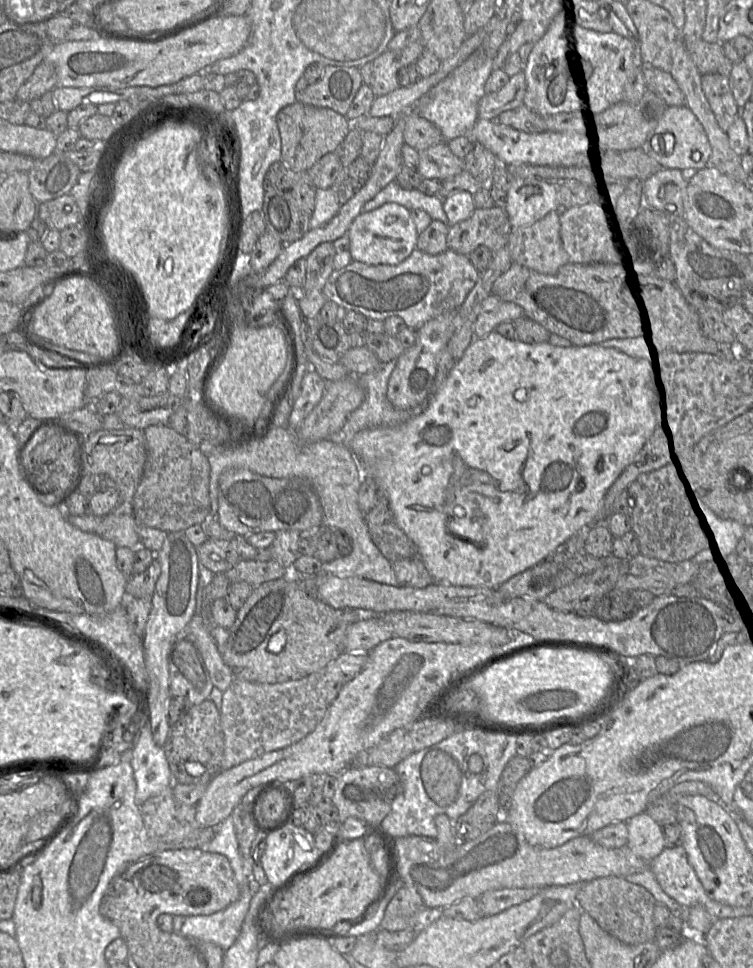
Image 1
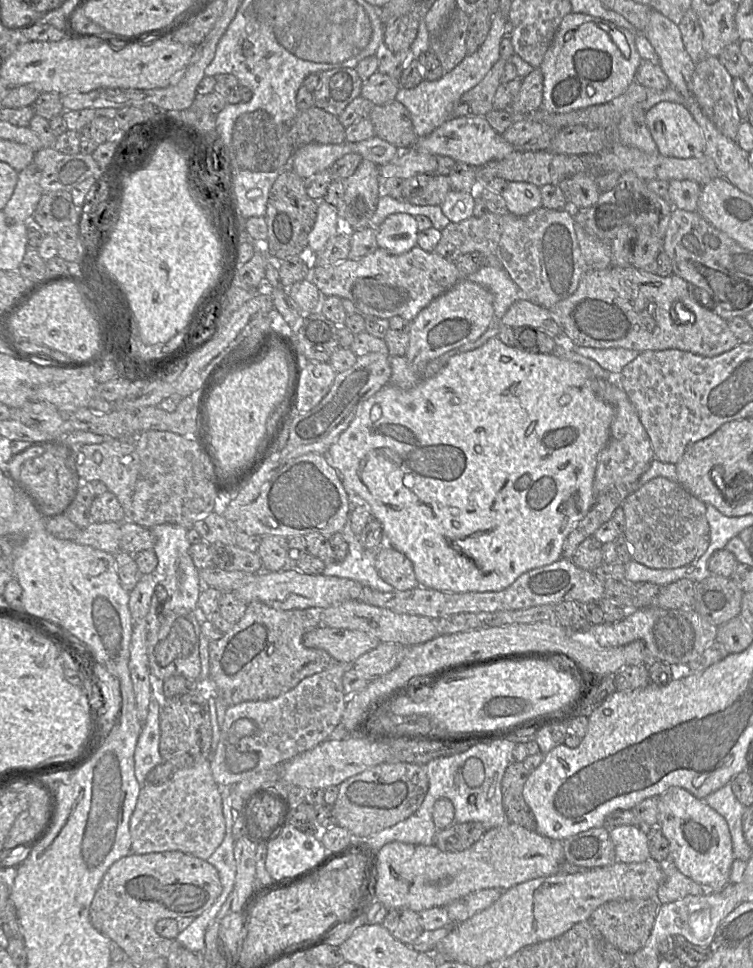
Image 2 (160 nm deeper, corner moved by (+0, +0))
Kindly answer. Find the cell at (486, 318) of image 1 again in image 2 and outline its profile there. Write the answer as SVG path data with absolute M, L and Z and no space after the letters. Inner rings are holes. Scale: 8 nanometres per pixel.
M517 300L500 319L500 325L519 328L528 326L539 329L551 336L557 345L561 342L572 342L552 316L549 308L539 306L529 300Z

